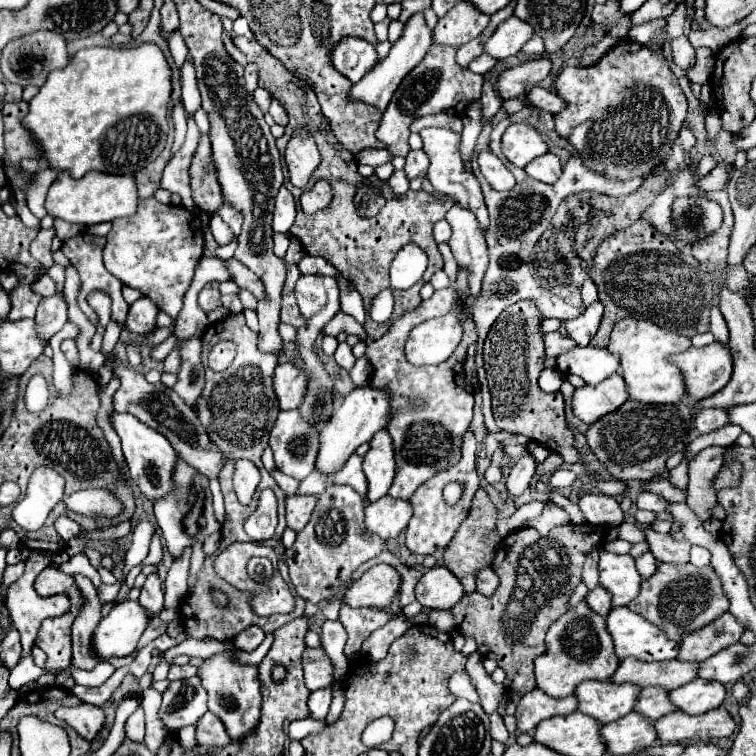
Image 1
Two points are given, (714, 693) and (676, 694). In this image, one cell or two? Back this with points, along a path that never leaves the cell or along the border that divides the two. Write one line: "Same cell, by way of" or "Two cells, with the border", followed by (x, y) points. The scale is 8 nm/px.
Same cell, by way of (691, 691)

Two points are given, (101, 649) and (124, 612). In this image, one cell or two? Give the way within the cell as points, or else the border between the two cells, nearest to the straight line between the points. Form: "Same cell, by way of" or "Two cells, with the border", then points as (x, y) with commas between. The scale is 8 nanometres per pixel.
Same cell, by way of (104, 646)

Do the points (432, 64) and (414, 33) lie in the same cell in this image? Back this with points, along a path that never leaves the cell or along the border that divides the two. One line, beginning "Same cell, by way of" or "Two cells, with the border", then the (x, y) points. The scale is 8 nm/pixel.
Two cells, with the border (382, 112), (385, 112), (387, 105), (393, 98), (393, 93), (399, 88), (401, 81), (407, 76), (407, 73), (410, 73), (426, 57), (432, 42)

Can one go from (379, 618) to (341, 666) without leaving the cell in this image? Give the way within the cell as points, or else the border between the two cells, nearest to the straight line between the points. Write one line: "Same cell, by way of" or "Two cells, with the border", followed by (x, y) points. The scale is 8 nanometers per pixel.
Two cells, with the border (338, 620), (341, 621), (343, 627), (347, 630), (348, 639), (344, 648), (344, 654), (347, 656)

